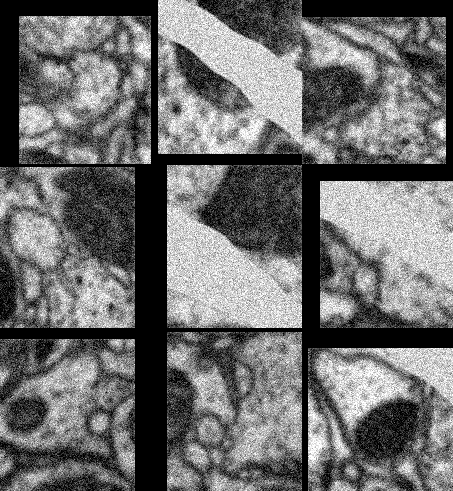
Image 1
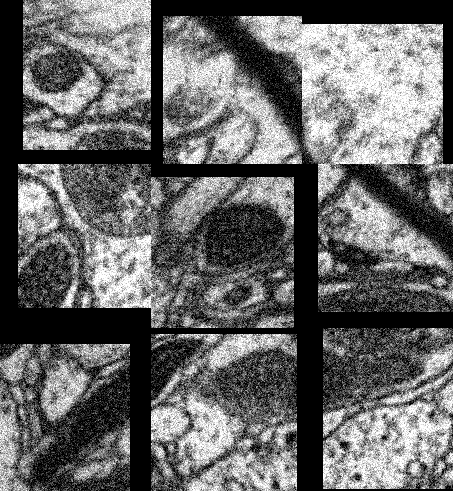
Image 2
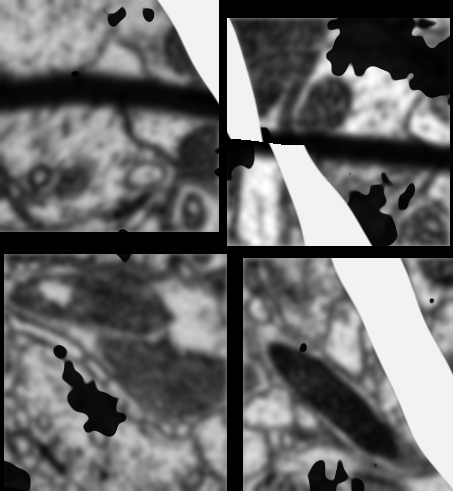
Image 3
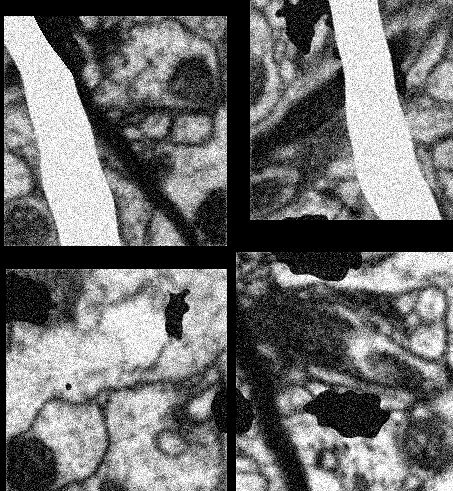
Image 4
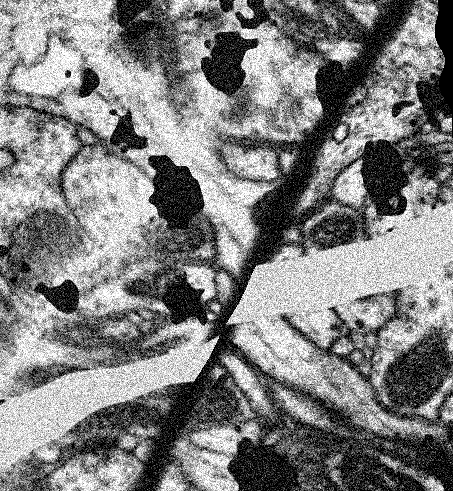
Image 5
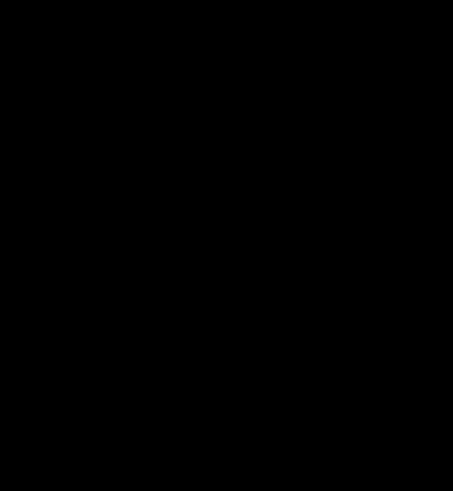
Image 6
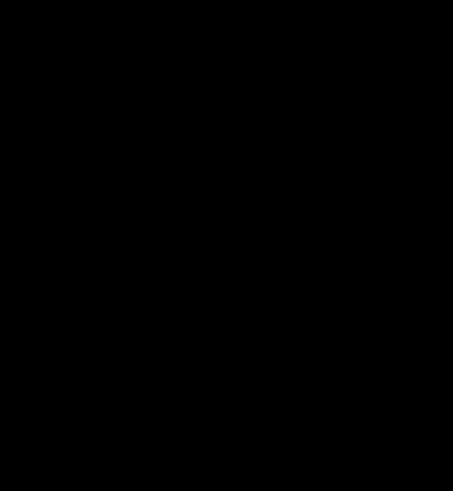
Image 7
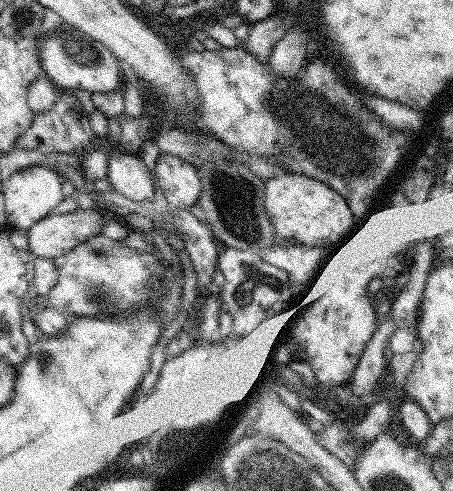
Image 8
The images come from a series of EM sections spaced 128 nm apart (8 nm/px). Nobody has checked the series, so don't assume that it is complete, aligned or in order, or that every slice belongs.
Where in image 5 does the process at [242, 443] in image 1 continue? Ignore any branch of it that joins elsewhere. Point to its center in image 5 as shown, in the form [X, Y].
[20, 218]

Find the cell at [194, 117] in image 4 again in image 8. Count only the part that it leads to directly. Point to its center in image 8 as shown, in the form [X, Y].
[177, 181]

